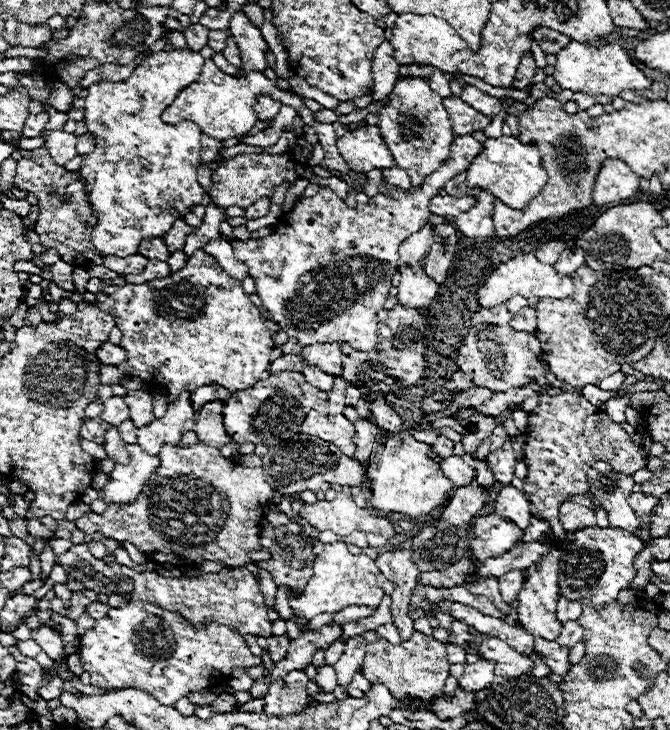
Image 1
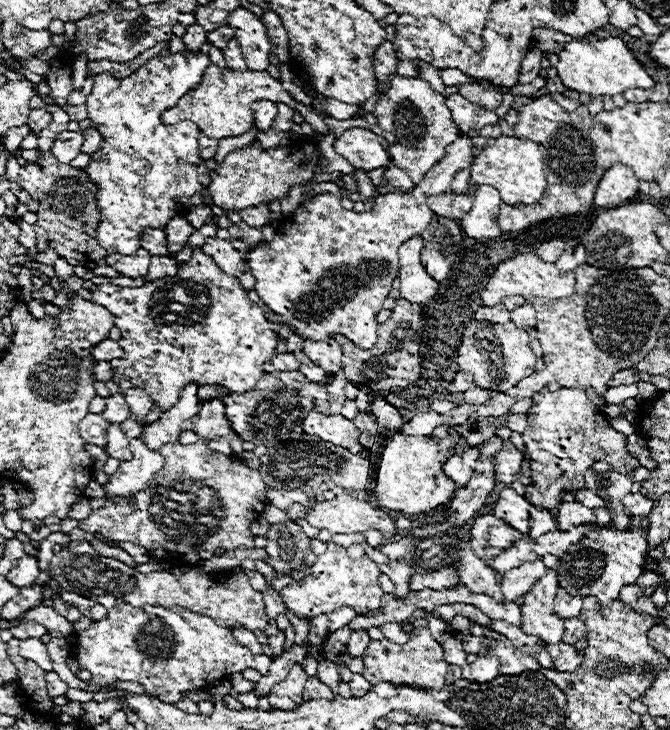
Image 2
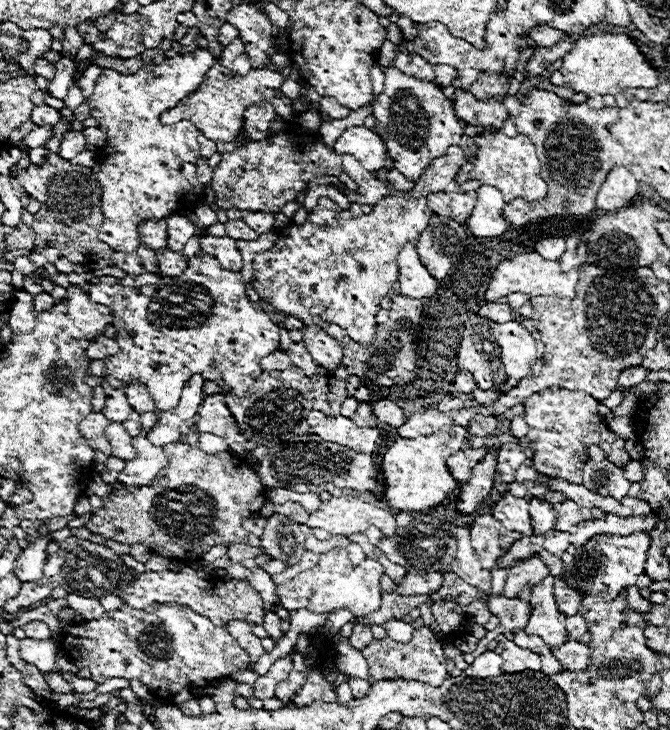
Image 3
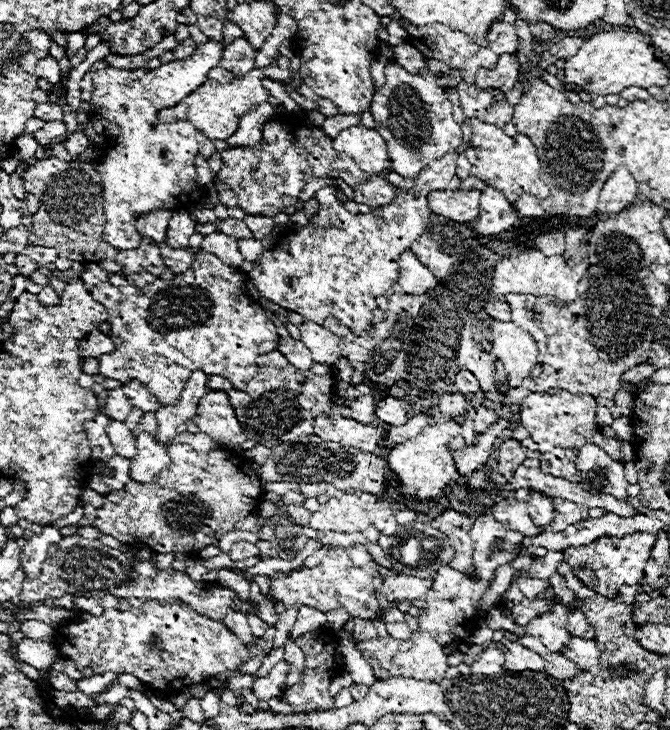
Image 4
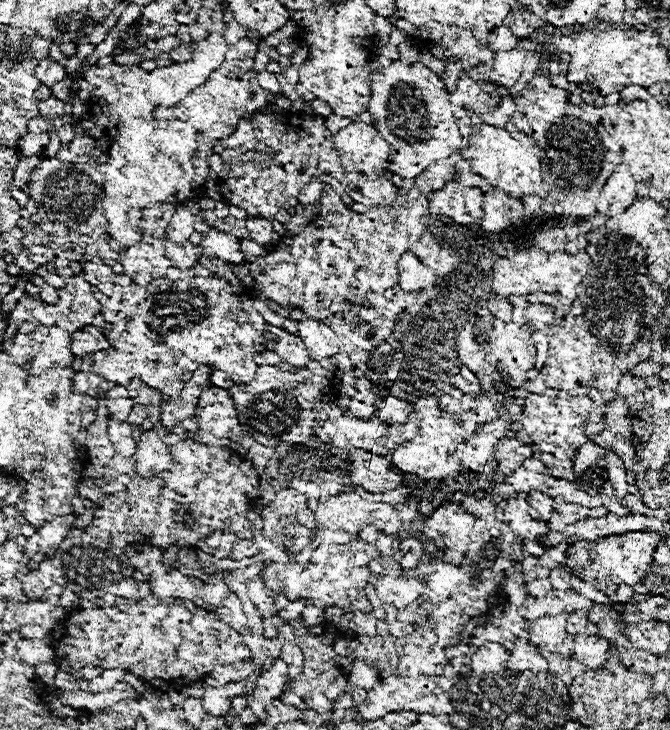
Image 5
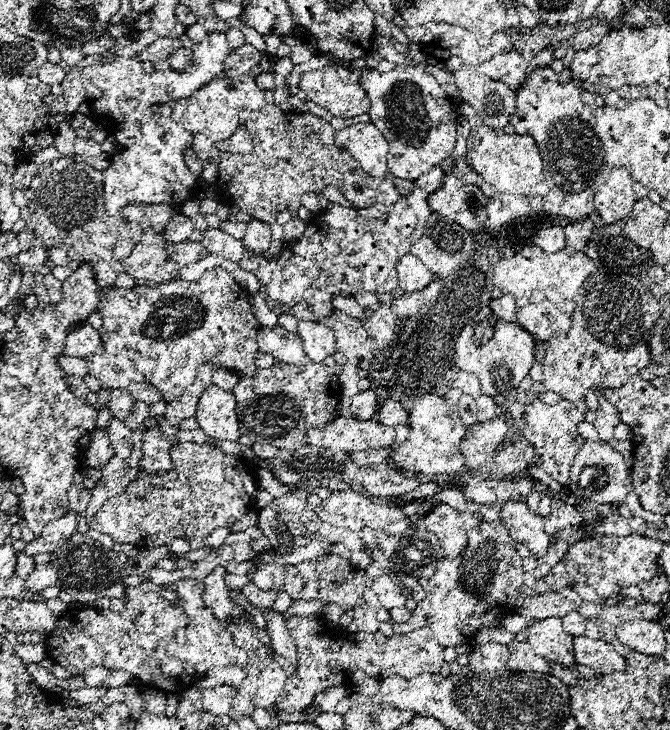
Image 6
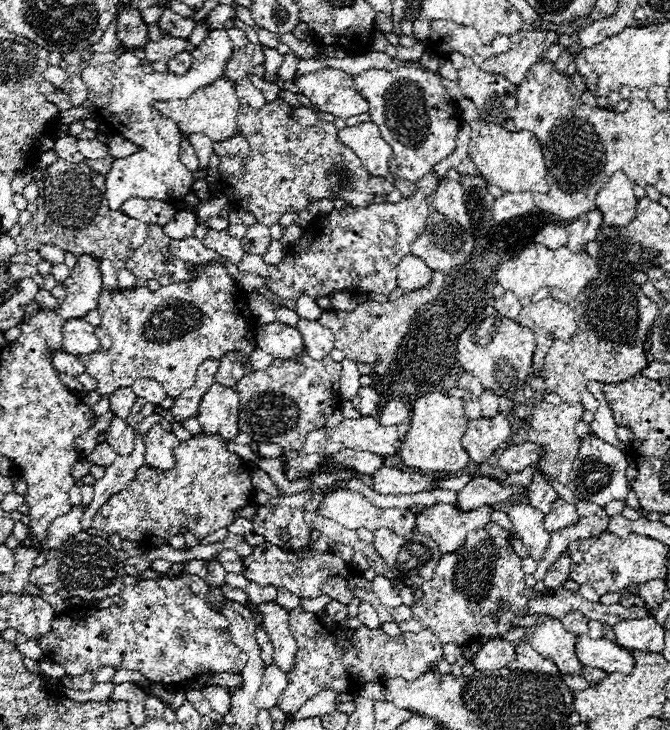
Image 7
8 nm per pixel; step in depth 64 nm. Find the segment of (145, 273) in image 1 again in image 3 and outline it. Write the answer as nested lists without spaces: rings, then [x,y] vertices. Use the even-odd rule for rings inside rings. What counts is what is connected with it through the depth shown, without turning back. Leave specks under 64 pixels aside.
[[[168,248],[164,252],[156,252],[156,262],[160,276],[178,276],[188,266],[188,260],[180,252],[172,252]]]

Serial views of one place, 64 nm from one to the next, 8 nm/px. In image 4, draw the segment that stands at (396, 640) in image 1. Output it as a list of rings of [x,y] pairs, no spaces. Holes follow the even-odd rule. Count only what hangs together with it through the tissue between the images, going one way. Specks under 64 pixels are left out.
[[[386,622],[386,630],[388,630],[388,636],[396,638],[396,640],[408,640],[412,630],[408,628],[406,622]]]

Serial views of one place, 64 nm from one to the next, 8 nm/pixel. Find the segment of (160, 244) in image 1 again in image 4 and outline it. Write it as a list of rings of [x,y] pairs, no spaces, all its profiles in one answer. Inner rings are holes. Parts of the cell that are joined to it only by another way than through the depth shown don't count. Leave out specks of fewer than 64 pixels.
[[[162,210],[162,212],[150,212],[144,214],[142,218],[134,220],[134,226],[138,230],[138,234],[142,234],[142,238],[150,238],[156,244],[166,242],[166,228],[168,228],[168,220],[172,218],[172,210]]]

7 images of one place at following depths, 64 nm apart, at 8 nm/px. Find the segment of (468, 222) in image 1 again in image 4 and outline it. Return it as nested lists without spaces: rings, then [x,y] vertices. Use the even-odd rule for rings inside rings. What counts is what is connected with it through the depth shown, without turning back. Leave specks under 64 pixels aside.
[[[492,186],[480,192],[480,214],[474,220],[474,230],[482,236],[492,236],[506,232],[516,222],[512,214],[512,204],[504,198],[504,194]]]

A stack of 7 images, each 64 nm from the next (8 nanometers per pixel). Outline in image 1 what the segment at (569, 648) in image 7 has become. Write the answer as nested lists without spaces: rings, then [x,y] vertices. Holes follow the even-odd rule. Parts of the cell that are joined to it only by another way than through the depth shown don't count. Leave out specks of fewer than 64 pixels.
[[[554,546],[542,554],[542,558],[524,570],[524,586],[516,598],[518,602],[518,620],[526,632],[546,640],[556,640],[562,622],[556,620],[556,602],[558,602],[558,562],[562,556],[562,546]]]

